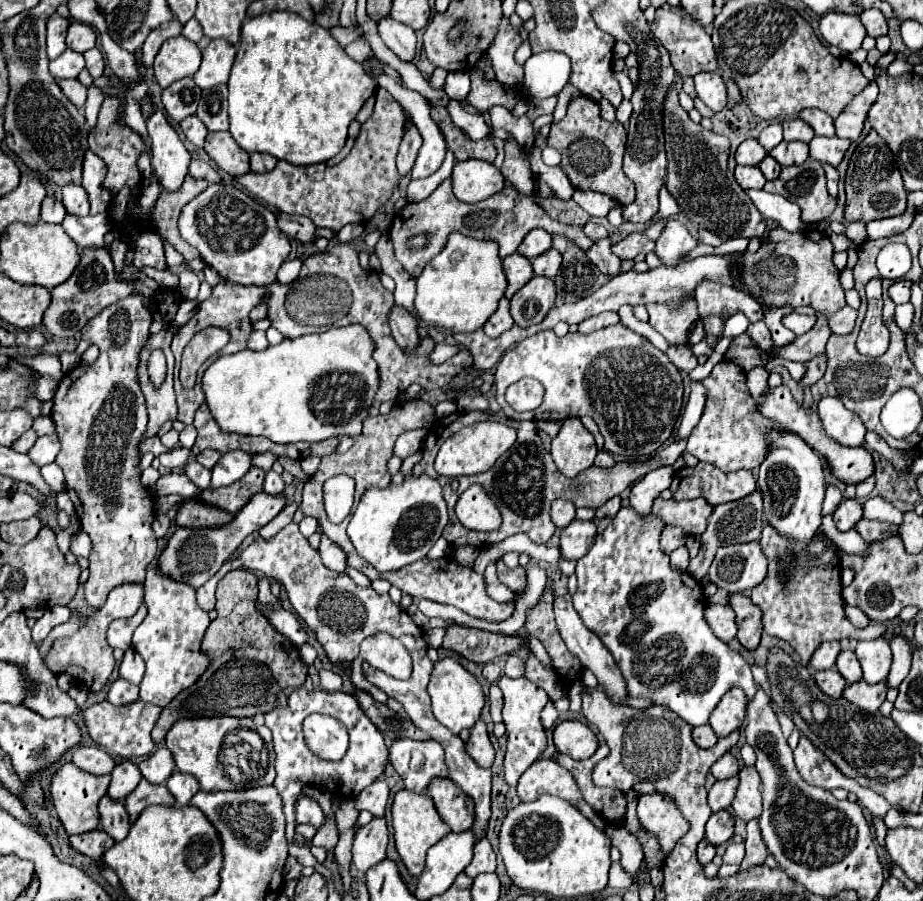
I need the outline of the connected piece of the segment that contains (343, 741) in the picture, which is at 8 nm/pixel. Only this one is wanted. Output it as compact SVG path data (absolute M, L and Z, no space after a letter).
M313 713L303 721L307 747L327 761L337 761L347 751L347 729L333 717Z

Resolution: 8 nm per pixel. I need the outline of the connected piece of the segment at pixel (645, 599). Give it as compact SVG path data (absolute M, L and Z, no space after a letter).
M621 507L609 527L597 535L589 553L577 561L577 593L573 595L573 605L583 623L597 633L613 653L631 697L669 707L683 721L697 727L709 721L711 711L731 687L739 685L749 702L755 695L755 681L749 663L707 627L703 617L705 597L701 583L697 583L689 573L671 569L669 555L659 547L663 527L663 521L655 515L651 521L643 521L633 507Z

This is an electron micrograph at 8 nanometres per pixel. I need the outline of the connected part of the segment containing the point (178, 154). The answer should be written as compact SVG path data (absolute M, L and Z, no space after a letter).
M155 111L151 115L151 121L147 121L147 131L153 143L151 145L153 171L159 177L163 189L177 191L189 171L191 155L161 111Z

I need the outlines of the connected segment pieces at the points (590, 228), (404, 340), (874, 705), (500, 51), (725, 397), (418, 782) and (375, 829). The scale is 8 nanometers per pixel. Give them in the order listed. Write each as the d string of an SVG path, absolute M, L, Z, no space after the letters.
M591 221L583 227L583 231L585 231L587 237L591 237L593 241L597 241L597 239L601 239L601 237L607 237L605 227L603 227L603 225L597 225L597 223L591 223Z
M393 305L391 313L389 313L389 327L391 327L391 335L395 337L397 345L405 351L405 353L413 353L419 347L419 321L411 315L409 309L401 307L401 305Z
M857 681L845 687L843 697L851 701L853 705L859 705L859 709L875 713L881 707L881 703L885 701L885 693L887 693L887 683L867 685L865 681Z
M503 17L499 33L497 33L497 37L491 43L487 53L493 61L497 81L503 85L509 85L509 87L521 87L521 81L523 81L523 67L517 65L513 59L519 43L521 43L519 33L513 31L509 19Z
M721 361L713 367L711 375L701 381L701 385L707 389L705 411L687 439L687 453L695 455L703 463L719 467L725 473L759 467L767 453L767 443L761 437L761 427L779 427L779 423L763 419L759 413L755 413L755 401L751 393L747 393L743 369L729 361Z
M399 739L389 749L395 771L403 777L405 789L423 793L433 777L447 777L443 747L437 741Z
M373 817L363 825L353 841L353 865L359 873L377 865L385 857L385 847L389 841L389 831L385 817Z

